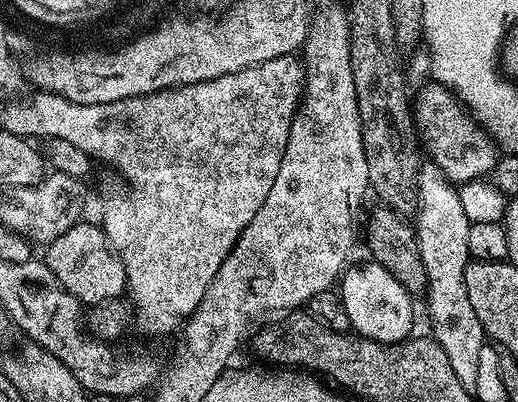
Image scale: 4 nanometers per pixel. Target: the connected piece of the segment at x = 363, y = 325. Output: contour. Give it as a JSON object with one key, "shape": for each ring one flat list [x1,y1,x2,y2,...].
{"shape":[[365,260,362,266,350,265,339,279,339,297,350,327,364,338,376,342,404,342,414,333,413,330,413,302,414,299,405,291,403,284,387,272,387,268,378,262]]}

